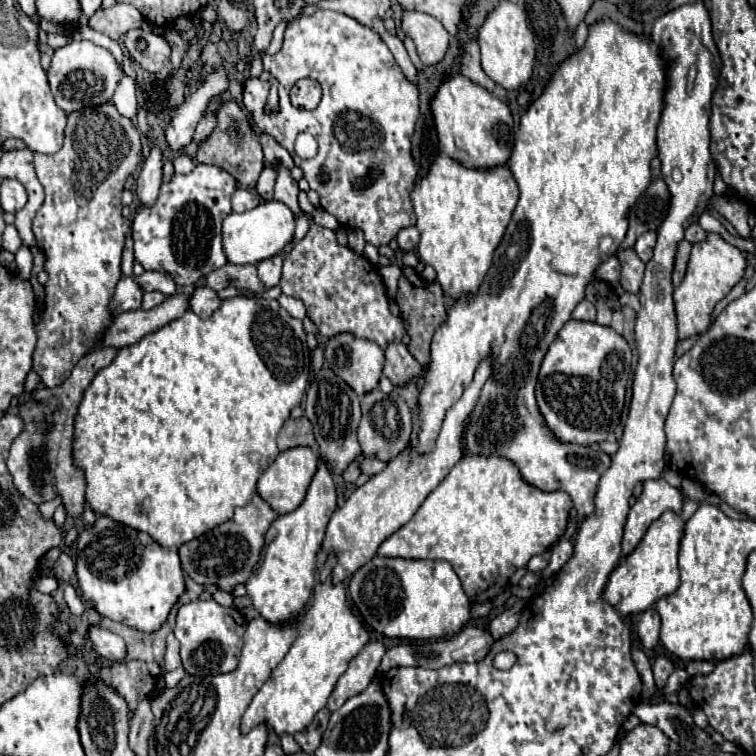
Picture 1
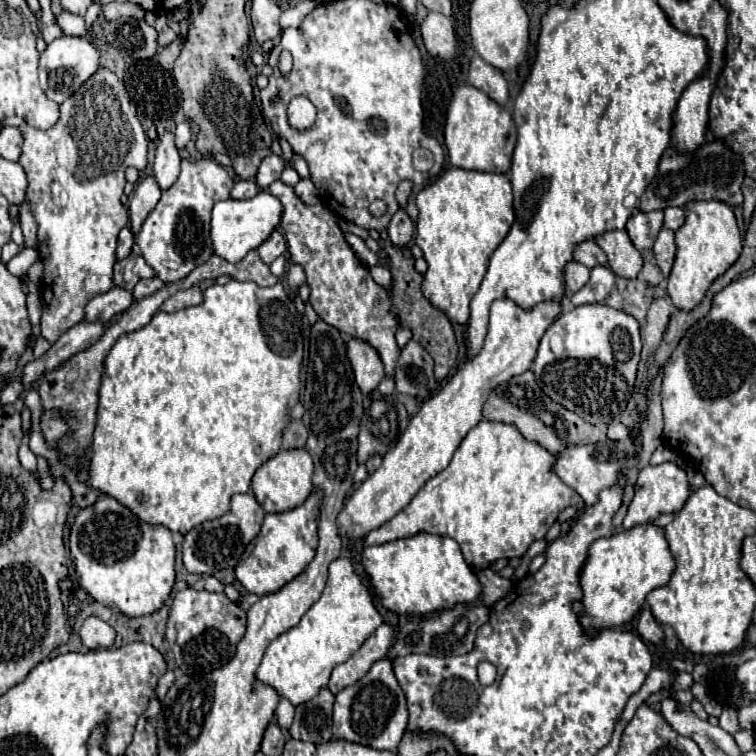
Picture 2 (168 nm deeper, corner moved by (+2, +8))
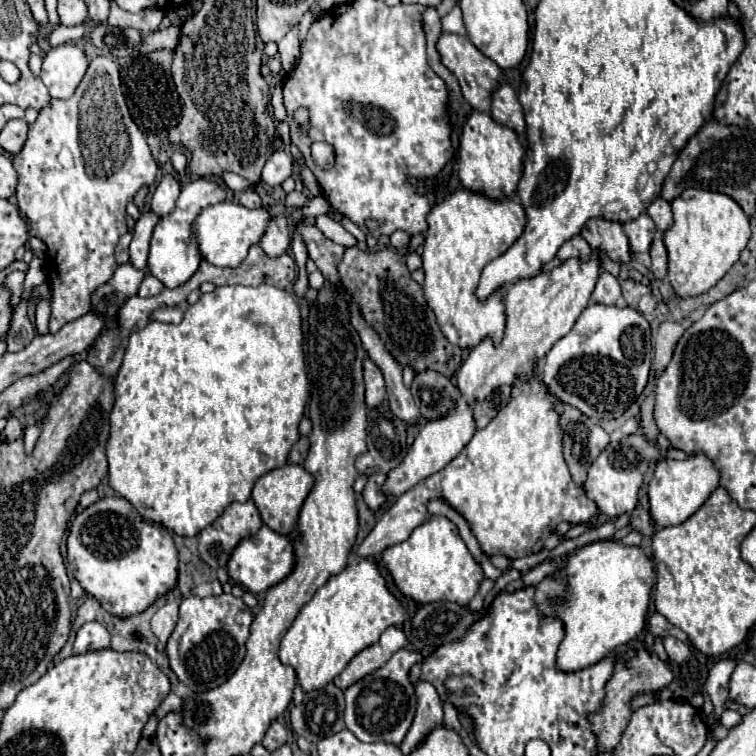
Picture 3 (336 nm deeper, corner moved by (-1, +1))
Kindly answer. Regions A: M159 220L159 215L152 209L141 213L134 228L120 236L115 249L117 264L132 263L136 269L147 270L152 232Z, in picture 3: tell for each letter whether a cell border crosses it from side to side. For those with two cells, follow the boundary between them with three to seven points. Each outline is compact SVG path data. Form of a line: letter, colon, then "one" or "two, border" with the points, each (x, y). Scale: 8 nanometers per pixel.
A: two, border (130, 231), (131, 239), (128, 245), (129, 262)

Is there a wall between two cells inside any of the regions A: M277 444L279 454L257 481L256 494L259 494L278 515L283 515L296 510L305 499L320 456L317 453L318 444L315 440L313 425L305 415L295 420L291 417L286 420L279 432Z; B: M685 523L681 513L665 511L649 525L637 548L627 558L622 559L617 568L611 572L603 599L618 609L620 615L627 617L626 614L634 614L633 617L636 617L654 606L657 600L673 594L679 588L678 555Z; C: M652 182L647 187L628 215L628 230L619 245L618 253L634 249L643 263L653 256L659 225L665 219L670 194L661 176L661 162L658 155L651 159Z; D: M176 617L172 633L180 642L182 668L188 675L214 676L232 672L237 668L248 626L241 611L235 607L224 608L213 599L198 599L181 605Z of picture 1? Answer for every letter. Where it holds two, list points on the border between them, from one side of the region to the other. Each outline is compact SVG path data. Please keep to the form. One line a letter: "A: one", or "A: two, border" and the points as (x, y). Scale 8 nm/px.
A: two, border (280, 451), (295, 445), (307, 445), (316, 452)
B: one
C: two, border (655, 231), (645, 231), (634, 242), (634, 248)
D: one

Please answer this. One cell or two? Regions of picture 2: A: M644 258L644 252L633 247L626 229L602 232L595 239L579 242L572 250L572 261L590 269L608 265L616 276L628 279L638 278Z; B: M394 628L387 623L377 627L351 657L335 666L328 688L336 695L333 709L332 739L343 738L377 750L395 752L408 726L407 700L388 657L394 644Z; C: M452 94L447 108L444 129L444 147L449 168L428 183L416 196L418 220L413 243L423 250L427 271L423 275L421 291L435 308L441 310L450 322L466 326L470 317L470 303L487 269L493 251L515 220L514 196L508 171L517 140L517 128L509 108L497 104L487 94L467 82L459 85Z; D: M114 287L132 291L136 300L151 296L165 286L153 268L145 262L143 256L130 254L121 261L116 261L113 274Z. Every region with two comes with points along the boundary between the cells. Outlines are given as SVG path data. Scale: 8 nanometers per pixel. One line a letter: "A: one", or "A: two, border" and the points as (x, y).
A: two, border (594, 239), (598, 247), (605, 254), (608, 264)
B: two, border (387, 657), (381, 657), (359, 679), (343, 687), (335, 694)
C: two, border (449, 167), (478, 170), (506, 174)
D: two, border (155, 276), (142, 278), (132, 290)

